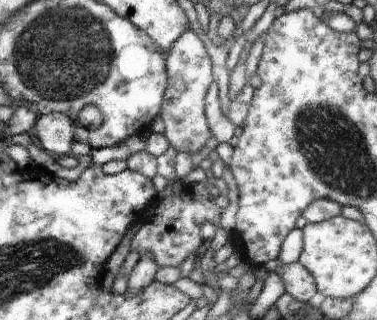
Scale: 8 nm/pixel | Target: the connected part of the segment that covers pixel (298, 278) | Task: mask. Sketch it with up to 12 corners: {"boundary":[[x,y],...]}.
{"boundary":[[300,261],[265,268],[284,281],[286,293],[308,303],[316,296],[313,274]]}

